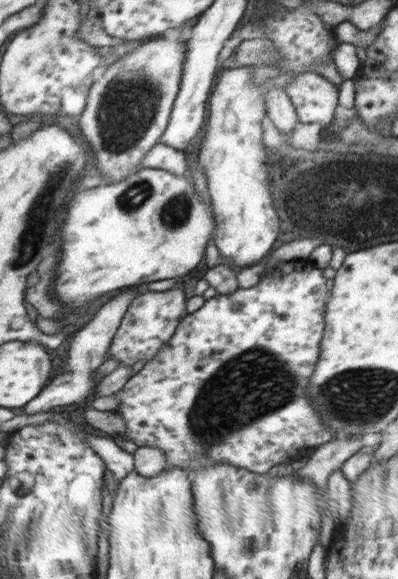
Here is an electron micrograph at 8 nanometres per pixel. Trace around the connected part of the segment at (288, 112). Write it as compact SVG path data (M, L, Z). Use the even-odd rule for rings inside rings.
M273 88L268 90L265 96L265 106L269 118L277 130L286 138L295 130L298 116L295 107L289 100L285 90Z

